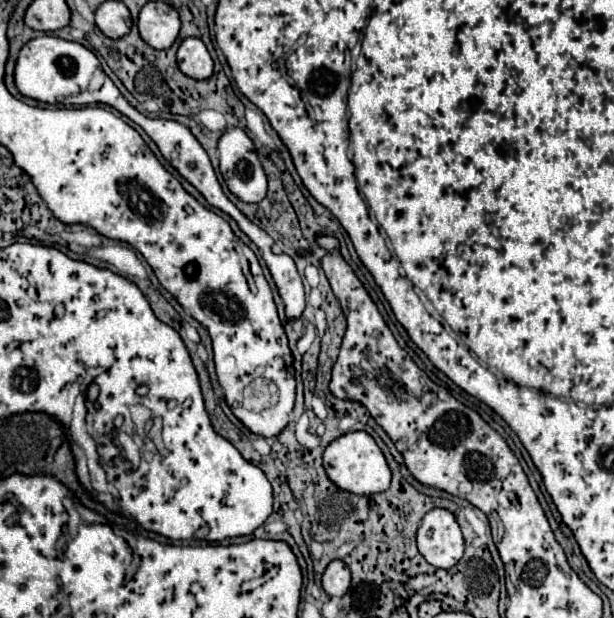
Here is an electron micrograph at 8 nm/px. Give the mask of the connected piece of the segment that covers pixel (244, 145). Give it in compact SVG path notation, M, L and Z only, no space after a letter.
M241 127L227 129L219 139L219 153L219 169L229 191L241 201L259 203L267 193L267 177L247 133Z

